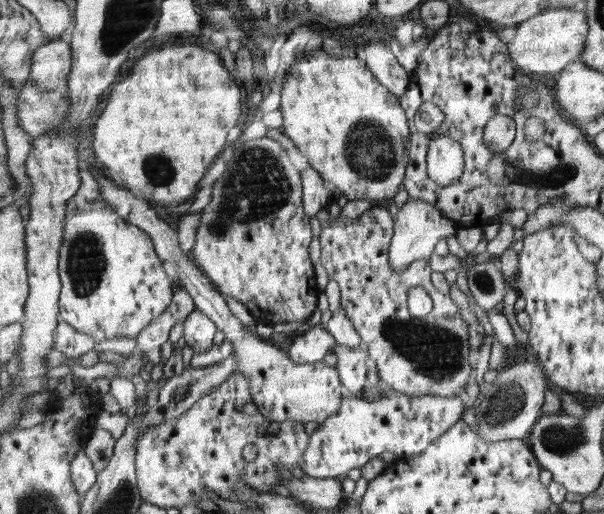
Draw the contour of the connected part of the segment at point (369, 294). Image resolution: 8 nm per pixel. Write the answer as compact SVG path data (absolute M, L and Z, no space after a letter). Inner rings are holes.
M388 202L372 206L359 218L345 218L342 214L336 219L330 219L323 225L320 234L321 264L324 266L329 279L336 280L341 285L341 304L345 308L355 328L367 344L369 358L375 360L379 378L390 391L405 395L437 395L452 397L463 392L469 378L473 374L469 352L471 352L470 332L467 322L461 317L461 311L453 298L443 294L432 281L434 270L430 261L417 261L407 266L400 273L394 271L390 261L390 246L394 238L394 224L389 212ZM416 286L424 286L433 300L434 309L422 321L410 313L409 290Z

